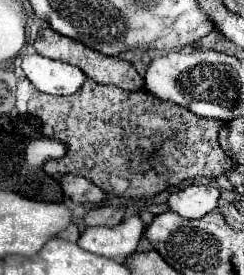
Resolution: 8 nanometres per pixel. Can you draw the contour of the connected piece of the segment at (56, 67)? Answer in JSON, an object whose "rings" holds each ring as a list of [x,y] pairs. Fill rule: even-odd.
{"rings":[[[39,53],[23,55],[23,71],[27,79],[49,95],[73,95],[85,83],[85,73],[75,65],[63,61],[51,61]]]}

